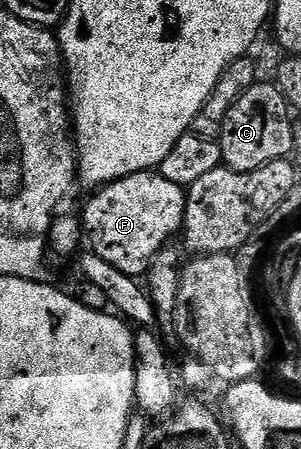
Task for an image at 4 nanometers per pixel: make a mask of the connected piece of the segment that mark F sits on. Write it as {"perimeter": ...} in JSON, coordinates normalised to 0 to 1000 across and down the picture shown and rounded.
{"perimeter":[[[535,381],[455,383],[369,410],[342,410],[266,472],[279,526],[299,532],[296,559],[442,619],[482,617],[505,575],[555,550],[578,523],[608,514],[618,497],[621,421],[558,405]]]}

